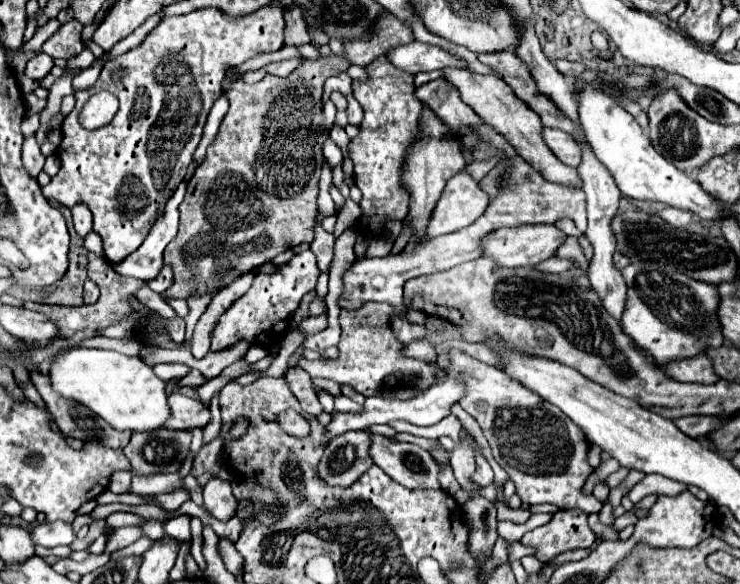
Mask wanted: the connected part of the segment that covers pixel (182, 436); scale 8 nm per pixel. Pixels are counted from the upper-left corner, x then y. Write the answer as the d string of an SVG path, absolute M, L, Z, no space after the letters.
M159 429L151 433L133 433L129 445L123 449L135 475L155 475L155 473L177 473L189 455L191 431L171 431Z

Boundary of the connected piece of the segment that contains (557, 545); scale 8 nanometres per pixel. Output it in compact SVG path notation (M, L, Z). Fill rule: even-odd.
M579 509L557 511L547 525L525 533L521 539L525 547L535 547L535 557L543 563L571 549L591 547L593 541L595 533L587 523L587 513Z

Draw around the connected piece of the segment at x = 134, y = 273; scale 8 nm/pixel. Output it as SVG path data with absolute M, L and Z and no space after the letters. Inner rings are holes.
M179 185L173 197L167 201L165 213L155 221L143 245L137 251L133 251L131 257L123 259L123 263L111 263L111 267L117 273L141 281L149 281L159 275L163 267L163 251L177 235L177 223L179 223L177 207L183 201L183 195L185 195L185 185Z

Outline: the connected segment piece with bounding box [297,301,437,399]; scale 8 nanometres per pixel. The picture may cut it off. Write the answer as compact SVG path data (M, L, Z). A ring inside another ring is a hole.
M363 303L363 307L355 311L341 311L339 323L341 323L341 341L339 341L339 357L337 359L325 359L325 361L309 361L303 355L299 357L297 365L303 367L311 377L331 379L339 385L349 385L357 393L371 397L399 397L399 399L411 399L417 395L417 391L427 389L435 379L435 365L409 359L401 355L403 343L399 343L389 327L391 317L395 317L395 309L385 303Z

